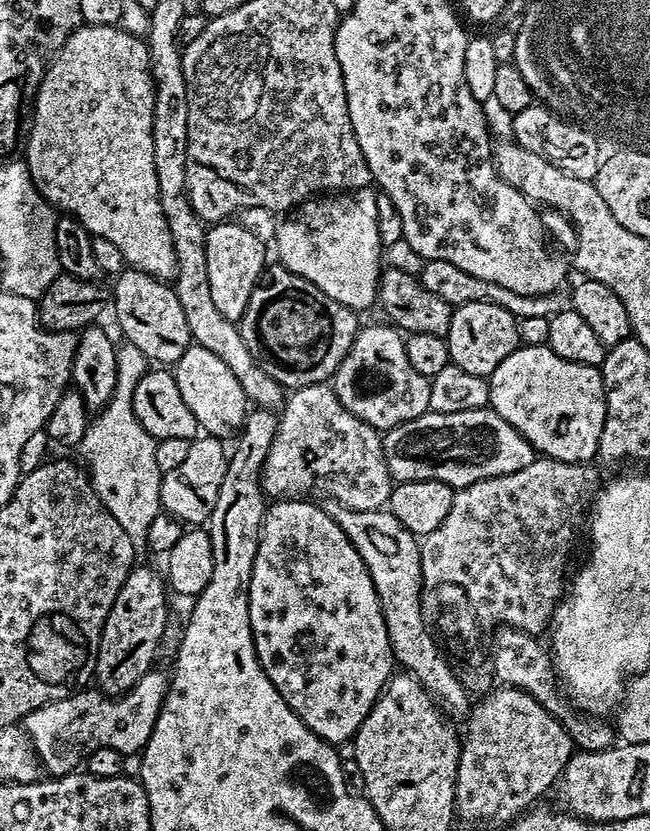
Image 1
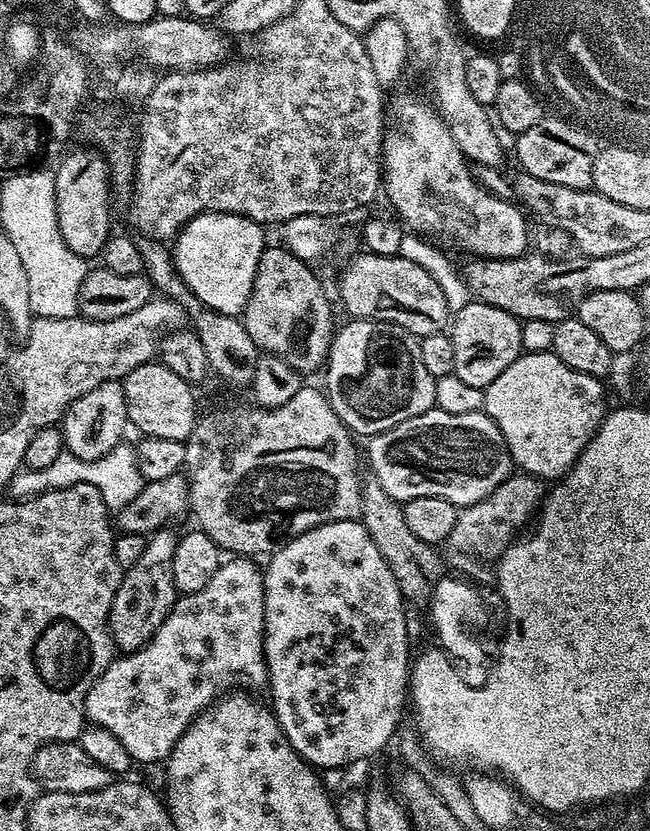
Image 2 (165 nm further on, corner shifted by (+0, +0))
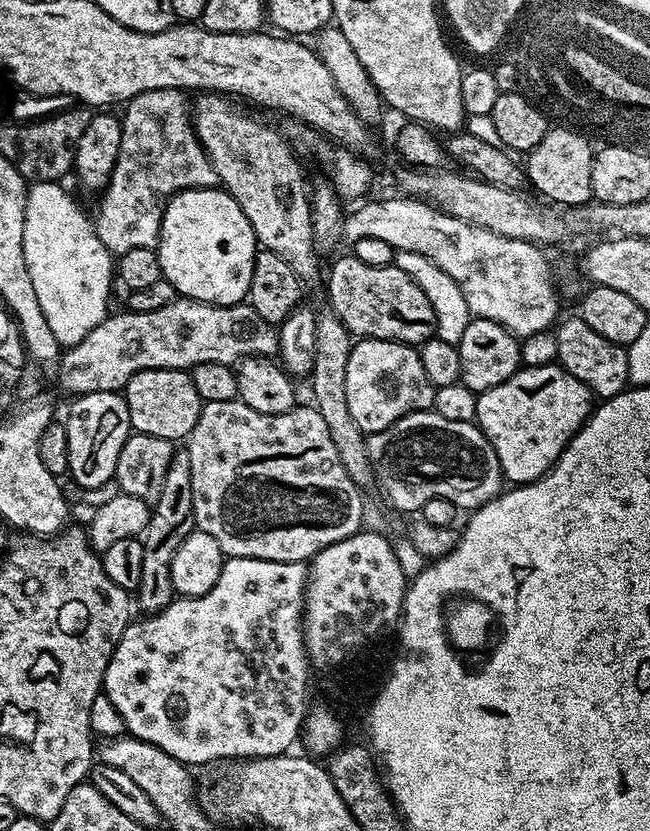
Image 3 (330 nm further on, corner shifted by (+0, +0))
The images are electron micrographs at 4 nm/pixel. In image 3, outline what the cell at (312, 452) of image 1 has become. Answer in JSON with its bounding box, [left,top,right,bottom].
[186,398,365,562]

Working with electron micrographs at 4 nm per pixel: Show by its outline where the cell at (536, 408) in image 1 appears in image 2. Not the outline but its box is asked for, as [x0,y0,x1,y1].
[484,351,606,482]

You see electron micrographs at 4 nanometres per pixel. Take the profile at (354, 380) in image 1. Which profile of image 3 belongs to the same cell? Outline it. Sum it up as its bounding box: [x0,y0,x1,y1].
[346,338,436,434]

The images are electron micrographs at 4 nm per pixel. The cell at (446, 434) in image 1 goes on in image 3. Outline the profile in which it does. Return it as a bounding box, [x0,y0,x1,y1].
[368,410,505,513]

